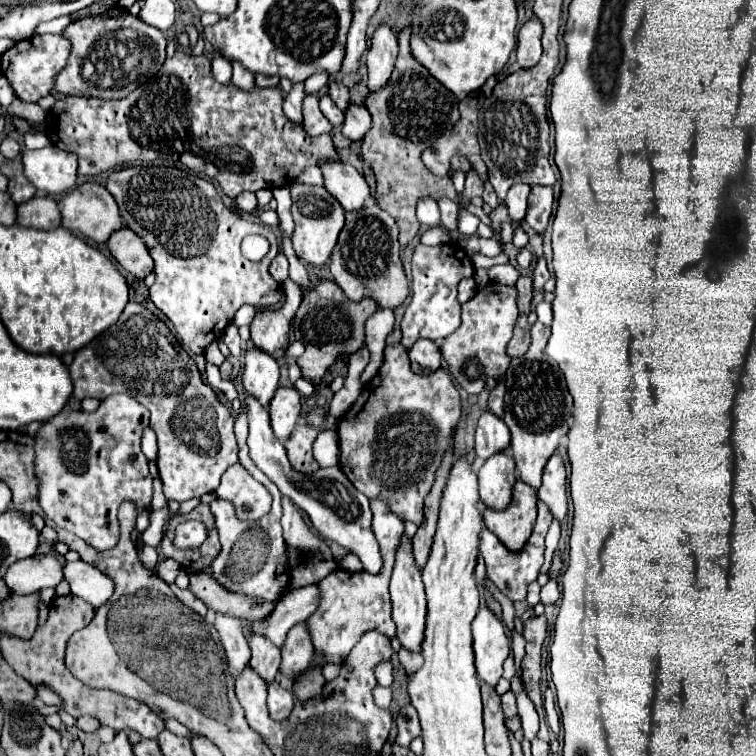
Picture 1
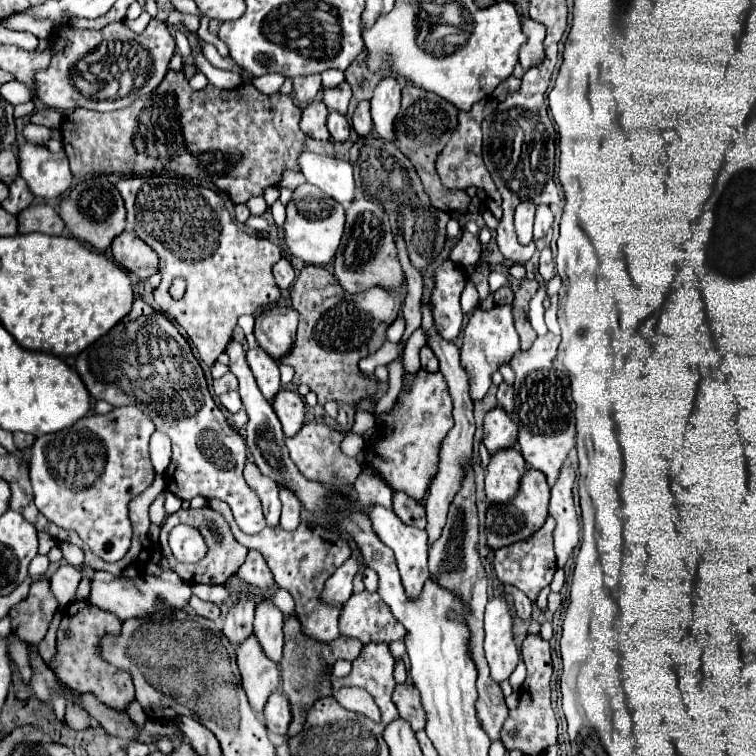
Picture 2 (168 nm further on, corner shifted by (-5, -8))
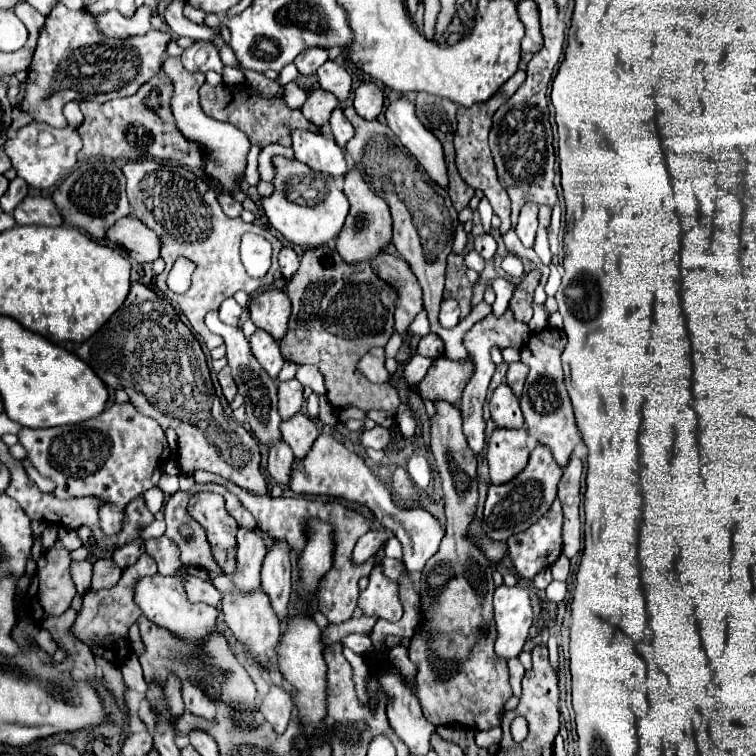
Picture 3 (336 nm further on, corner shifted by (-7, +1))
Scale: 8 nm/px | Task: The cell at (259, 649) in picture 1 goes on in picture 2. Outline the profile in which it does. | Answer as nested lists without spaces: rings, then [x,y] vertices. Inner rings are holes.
[[[262,599],[256,605],[254,633],[258,635],[258,641],[262,643],[266,655],[270,655],[270,659],[276,659],[276,663],[282,659],[282,643],[284,643],[282,625],[284,625],[282,611],[270,599]]]

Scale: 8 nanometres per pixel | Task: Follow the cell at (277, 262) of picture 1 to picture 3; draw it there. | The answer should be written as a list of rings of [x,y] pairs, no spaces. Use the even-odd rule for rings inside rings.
[[[282,248],[280,254],[278,254],[278,264],[280,264],[280,272],[282,276],[288,280],[294,276],[294,272],[298,270],[298,254],[292,250],[292,248]]]

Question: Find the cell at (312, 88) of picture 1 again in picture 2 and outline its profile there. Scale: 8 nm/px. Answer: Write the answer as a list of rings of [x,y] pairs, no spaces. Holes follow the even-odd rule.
[[[328,69],[322,73],[322,87],[334,87],[344,81],[344,73],[338,69]]]

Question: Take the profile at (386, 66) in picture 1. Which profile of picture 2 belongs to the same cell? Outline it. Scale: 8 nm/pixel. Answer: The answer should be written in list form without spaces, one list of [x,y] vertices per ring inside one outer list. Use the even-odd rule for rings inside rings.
[[[386,77],[378,83],[374,89],[372,97],[372,119],[374,119],[374,129],[378,135],[386,141],[396,143],[396,133],[394,133],[394,121],[400,111],[400,85],[396,79]]]

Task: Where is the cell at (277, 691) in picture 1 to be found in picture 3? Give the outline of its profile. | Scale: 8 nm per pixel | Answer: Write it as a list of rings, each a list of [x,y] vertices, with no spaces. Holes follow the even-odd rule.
[[[270,686],[270,692],[264,696],[260,704],[260,714],[266,722],[272,724],[272,728],[282,734],[290,722],[292,712],[292,698],[290,694],[280,686]]]

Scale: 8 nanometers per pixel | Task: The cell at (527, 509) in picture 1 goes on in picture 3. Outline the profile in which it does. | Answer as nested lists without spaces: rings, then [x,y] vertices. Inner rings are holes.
[[[536,446],[530,454],[528,466],[510,482],[500,486],[490,486],[488,500],[484,506],[482,528],[492,540],[508,540],[512,534],[524,532],[528,526],[536,524],[546,512],[548,506],[556,500],[556,488],[562,478],[562,468],[554,462],[546,446]]]

